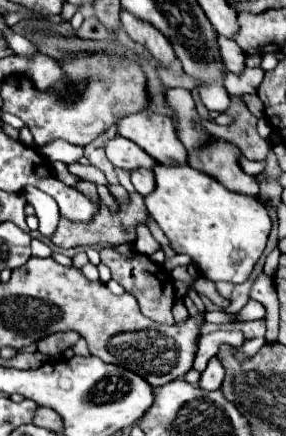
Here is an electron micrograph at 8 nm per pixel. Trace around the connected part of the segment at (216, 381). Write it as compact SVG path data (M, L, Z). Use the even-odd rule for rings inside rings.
M213 357L207 365L207 369L201 373L201 379L199 379L199 387L205 389L205 391L215 391L221 387L221 381L223 381L223 365L219 365L219 359Z

